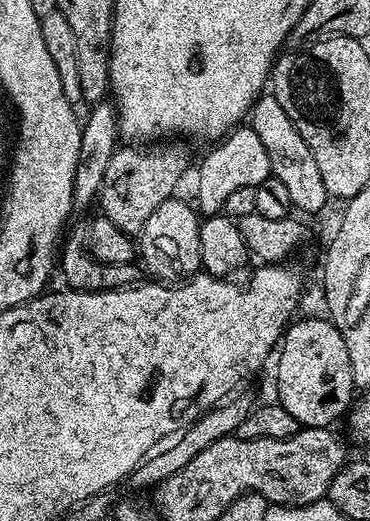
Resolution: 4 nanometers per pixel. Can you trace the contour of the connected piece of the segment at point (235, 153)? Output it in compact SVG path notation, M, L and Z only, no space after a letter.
M239 125L227 132L203 159L199 167L199 184L195 187L197 211L200 216L220 214L229 193L242 187L256 187L261 181L272 178L269 155L261 145L261 137L250 125Z

